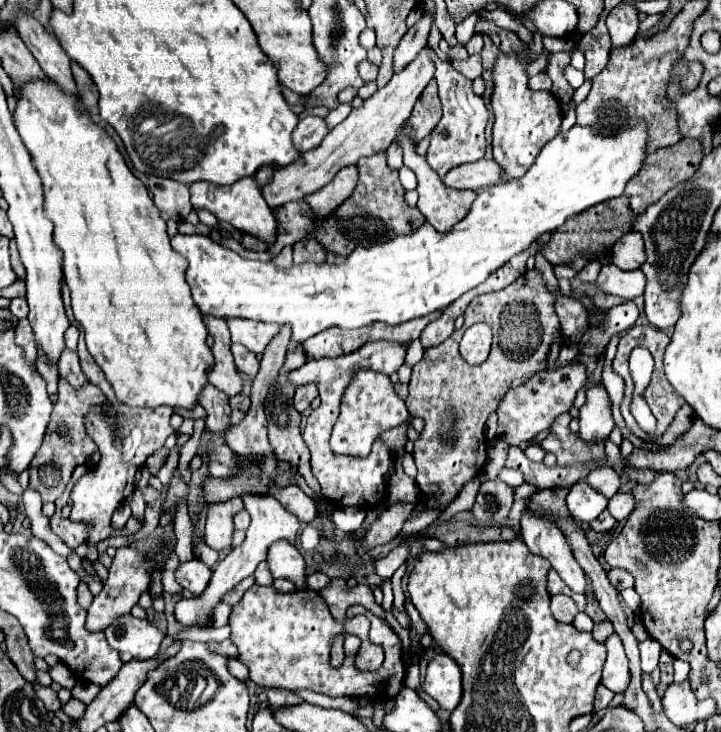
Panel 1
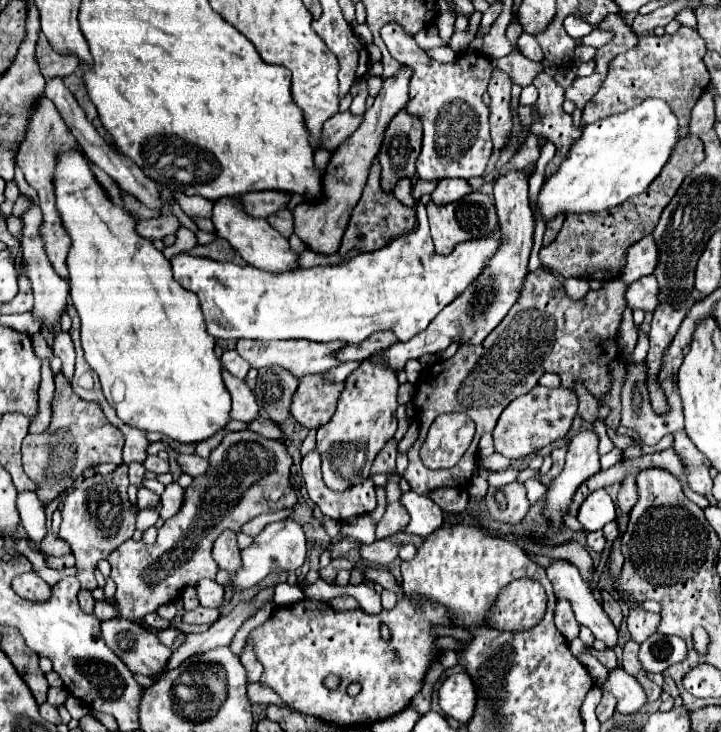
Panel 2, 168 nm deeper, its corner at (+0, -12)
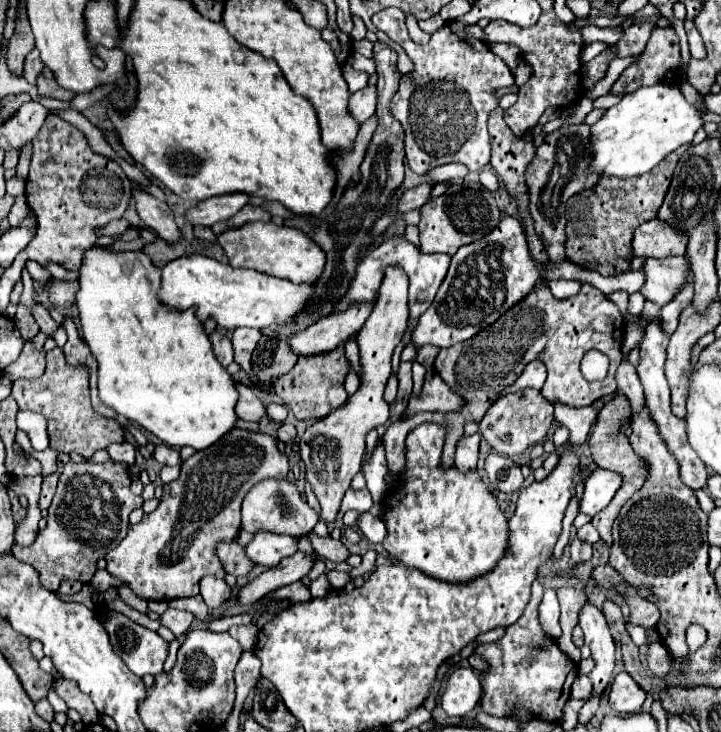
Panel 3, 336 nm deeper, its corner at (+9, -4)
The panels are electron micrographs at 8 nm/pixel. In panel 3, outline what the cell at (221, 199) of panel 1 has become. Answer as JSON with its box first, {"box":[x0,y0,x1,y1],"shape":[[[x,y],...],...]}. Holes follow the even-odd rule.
{"box":[217,222,325,284],"shape":[[[247,222],[243,226],[229,226],[229,230],[217,236],[217,242],[229,256],[229,264],[235,268],[253,268],[277,278],[293,280],[297,284],[305,280],[317,280],[325,268],[323,250],[311,238],[295,228],[277,226],[273,222]]]}

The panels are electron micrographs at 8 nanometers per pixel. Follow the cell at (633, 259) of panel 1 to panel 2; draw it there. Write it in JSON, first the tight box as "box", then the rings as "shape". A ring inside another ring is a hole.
{"box":[622,234,658,284],"shape":[[[650,234],[650,236],[644,236],[640,242],[636,242],[634,246],[628,248],[626,266],[622,270],[622,280],[626,284],[632,284],[642,276],[652,274],[656,264],[658,264],[658,246]]]}

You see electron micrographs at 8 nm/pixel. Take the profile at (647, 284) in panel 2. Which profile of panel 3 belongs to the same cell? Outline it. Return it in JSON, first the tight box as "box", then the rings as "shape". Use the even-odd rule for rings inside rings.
{"box":[641,256,685,306],"shape":[[[671,256],[665,260],[645,260],[643,264],[645,284],[641,286],[641,294],[645,300],[651,300],[657,306],[665,306],[673,292],[685,282],[685,256]]]}

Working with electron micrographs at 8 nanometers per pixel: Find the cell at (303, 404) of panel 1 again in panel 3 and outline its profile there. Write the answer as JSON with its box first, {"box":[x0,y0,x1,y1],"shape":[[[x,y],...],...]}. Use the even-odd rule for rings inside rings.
{"box":[273,346,347,420],"shape":[[[339,346],[327,354],[299,358],[291,372],[273,380],[273,392],[283,400],[285,408],[289,408],[295,414],[297,420],[321,420],[347,400],[347,392],[343,386],[345,376],[347,376],[347,358],[343,346]]]}

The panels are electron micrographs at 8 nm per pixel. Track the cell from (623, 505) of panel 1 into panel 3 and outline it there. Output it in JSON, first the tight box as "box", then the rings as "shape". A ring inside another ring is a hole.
{"box":[577,522,599,544],"shape":[[[591,522],[585,524],[585,526],[581,526],[581,528],[577,530],[577,536],[579,536],[581,540],[589,542],[589,544],[595,544],[595,542],[599,540],[599,532],[597,532],[597,528],[595,528]]]}

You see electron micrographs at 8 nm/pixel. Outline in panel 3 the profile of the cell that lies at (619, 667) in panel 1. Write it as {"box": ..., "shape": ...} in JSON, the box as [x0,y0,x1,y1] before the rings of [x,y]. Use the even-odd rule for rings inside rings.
{"box":[609,672,645,714],"shape":[[[619,672],[609,690],[609,706],[615,712],[635,714],[641,712],[645,696],[645,690],[627,672]]]}

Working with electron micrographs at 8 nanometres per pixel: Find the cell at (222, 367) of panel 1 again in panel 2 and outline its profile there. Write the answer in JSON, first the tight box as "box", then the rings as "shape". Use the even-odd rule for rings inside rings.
{"box":[224,372,260,422],"shape":[[[224,372],[224,384],[228,392],[232,394],[232,418],[240,422],[252,422],[260,414],[260,406],[252,394],[252,390],[246,386],[244,380],[238,380]]]}

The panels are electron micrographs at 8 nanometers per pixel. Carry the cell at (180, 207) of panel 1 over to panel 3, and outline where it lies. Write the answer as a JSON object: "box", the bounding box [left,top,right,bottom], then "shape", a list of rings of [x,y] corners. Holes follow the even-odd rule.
{"box":[99,218,131,236],"shape":[[[119,218],[119,220],[109,222],[105,228],[99,228],[99,234],[101,234],[101,236],[109,236],[109,234],[119,236],[119,234],[123,234],[129,226],[131,226],[131,224],[129,224],[125,218]]]}

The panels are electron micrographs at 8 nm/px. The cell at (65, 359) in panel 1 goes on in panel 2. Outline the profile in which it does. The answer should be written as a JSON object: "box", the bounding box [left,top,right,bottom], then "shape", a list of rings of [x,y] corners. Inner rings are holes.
{"box":[52,332,74,380],"shape":[[[56,332],[52,352],[62,360],[62,374],[72,380],[74,374],[74,344],[70,340],[70,332]]]}

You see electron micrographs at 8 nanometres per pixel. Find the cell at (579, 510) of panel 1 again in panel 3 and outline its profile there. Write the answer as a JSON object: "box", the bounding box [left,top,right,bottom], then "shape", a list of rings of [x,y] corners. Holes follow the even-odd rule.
{"box":[579,468,621,518],"shape":[[[597,468],[585,480],[585,490],[583,490],[579,512],[583,512],[583,514],[593,518],[597,512],[601,512],[613,500],[613,496],[615,496],[619,486],[621,486],[621,478],[619,476],[615,476],[609,470]]]}

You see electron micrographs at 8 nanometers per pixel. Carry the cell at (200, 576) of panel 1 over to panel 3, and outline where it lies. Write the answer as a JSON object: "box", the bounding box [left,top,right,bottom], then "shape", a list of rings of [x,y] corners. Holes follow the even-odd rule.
{"box":[201,576,231,608],"shape":[[[205,576],[201,582],[201,598],[209,608],[219,608],[225,600],[231,598],[231,588],[225,584],[225,580],[215,576]]]}

